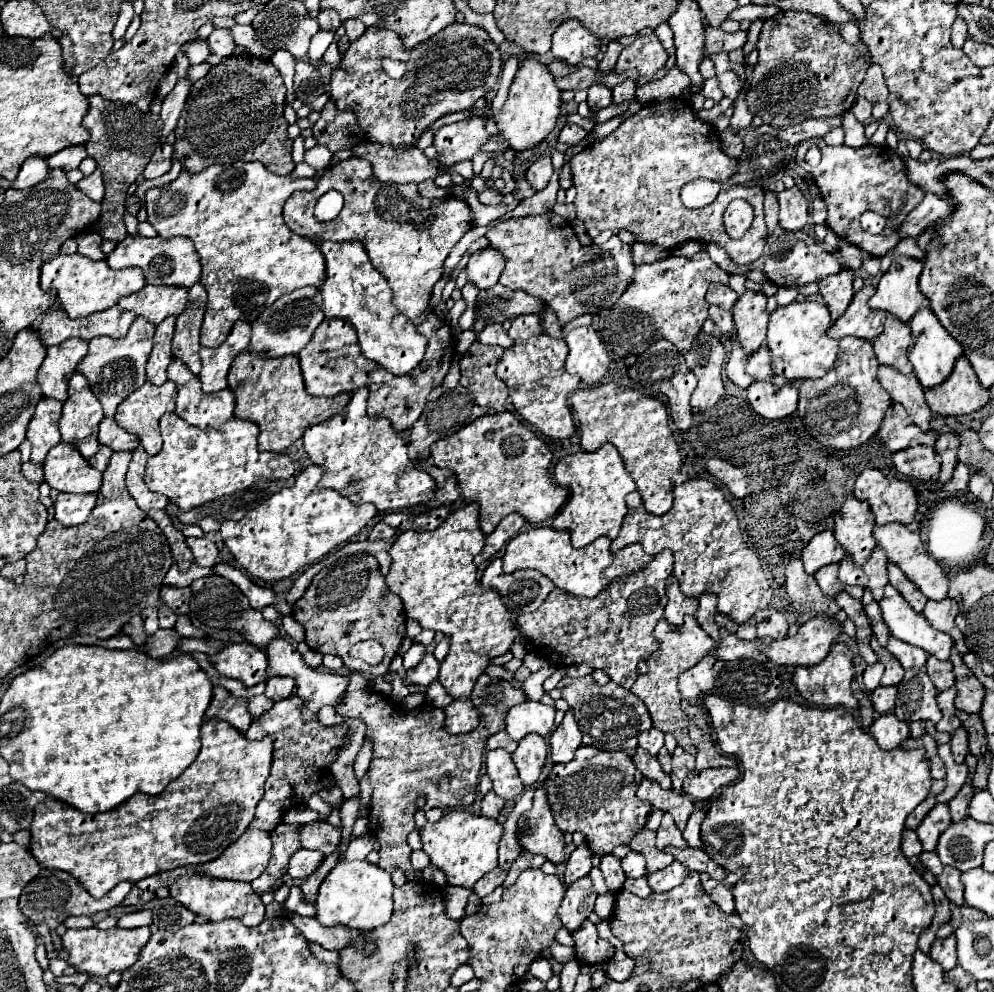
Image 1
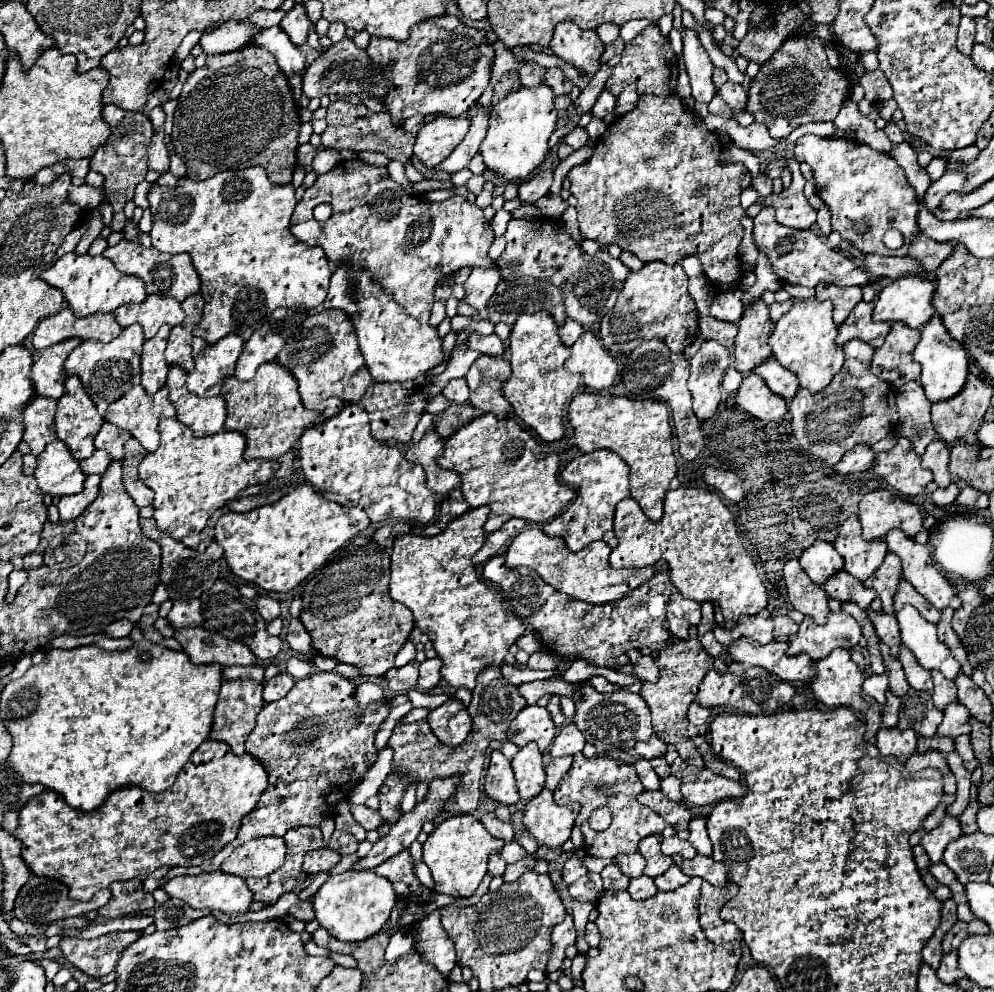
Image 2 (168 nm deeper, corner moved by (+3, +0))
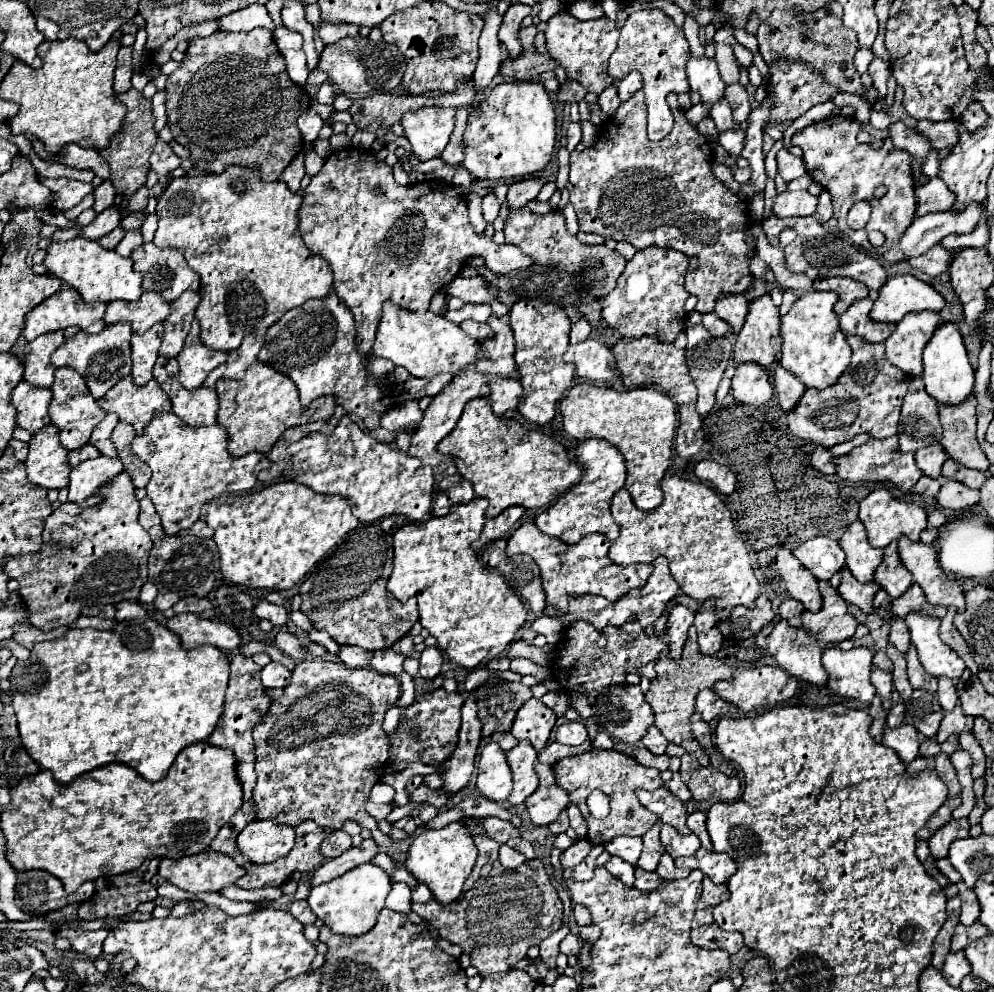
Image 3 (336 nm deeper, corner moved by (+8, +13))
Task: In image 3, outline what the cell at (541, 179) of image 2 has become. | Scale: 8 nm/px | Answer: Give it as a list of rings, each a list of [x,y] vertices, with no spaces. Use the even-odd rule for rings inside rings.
[[[528,178],[528,180],[518,180],[512,182],[508,188],[508,206],[510,208],[524,208],[528,200],[534,200],[542,188],[542,180],[540,178]]]

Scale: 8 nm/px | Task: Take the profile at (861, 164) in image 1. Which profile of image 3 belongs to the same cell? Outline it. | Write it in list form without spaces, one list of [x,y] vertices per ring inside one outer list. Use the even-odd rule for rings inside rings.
[[[830,116],[826,120],[814,122],[800,132],[792,136],[792,144],[800,146],[804,156],[806,170],[812,180],[822,184],[830,194],[832,194],[832,204],[834,204],[834,218],[838,220],[838,228],[844,234],[850,234],[852,230],[846,226],[846,212],[856,200],[866,200],[872,206],[872,216],[870,222],[866,224],[866,232],[878,230],[884,234],[886,242],[880,248],[874,248],[872,244],[866,246],[870,256],[882,256],[896,242],[900,242],[900,234],[908,228],[908,224],[914,218],[916,212],[916,196],[914,196],[914,178],[910,170],[910,154],[906,150],[898,150],[892,146],[888,138],[888,130],[876,130],[870,124],[860,124],[854,118],[848,116]],[[864,130],[872,136],[880,136],[884,144],[880,148],[874,148],[872,144],[860,144],[856,140],[856,134]],[[878,186],[886,186],[888,192],[882,198],[874,196],[874,190]]]

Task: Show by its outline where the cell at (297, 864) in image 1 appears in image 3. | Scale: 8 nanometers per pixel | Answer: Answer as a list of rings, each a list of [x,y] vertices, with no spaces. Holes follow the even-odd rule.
[[[338,830],[338,832],[330,832],[328,834],[328,838],[320,846],[320,852],[324,854],[326,860],[330,860],[330,858],[336,858],[338,854],[342,854],[344,850],[348,850],[350,846],[352,846],[350,836],[346,832]]]

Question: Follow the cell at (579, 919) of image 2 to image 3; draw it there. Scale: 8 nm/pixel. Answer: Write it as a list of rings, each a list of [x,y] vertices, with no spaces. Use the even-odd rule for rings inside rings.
[[[598,844],[598,846],[592,846],[590,854],[574,868],[568,868],[564,870],[564,880],[566,882],[576,882],[576,880],[590,880],[592,878],[592,872],[594,872],[594,860],[598,854],[604,852],[604,846]]]

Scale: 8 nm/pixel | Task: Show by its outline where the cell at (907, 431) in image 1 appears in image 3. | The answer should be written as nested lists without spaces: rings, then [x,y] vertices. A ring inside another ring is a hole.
[[[818,446],[812,452],[812,466],[822,472],[822,474],[836,474],[836,462],[834,462],[834,454],[830,454],[830,450],[826,450],[824,446]]]

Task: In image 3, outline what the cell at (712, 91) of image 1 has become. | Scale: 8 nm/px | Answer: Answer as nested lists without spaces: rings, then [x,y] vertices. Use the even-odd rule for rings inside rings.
[[[720,98],[716,104],[710,106],[710,116],[712,116],[712,120],[716,122],[718,132],[728,130],[728,128],[738,128],[738,126],[740,126],[740,124],[732,118],[730,106],[728,106],[728,102],[726,102],[724,98]]]

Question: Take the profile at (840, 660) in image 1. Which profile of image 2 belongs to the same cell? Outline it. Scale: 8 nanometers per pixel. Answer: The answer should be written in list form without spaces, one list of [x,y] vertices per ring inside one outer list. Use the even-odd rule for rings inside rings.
[[[837,649],[829,657],[815,663],[817,677],[811,683],[815,697],[827,707],[849,707],[853,711],[865,711],[863,699],[865,673],[851,661],[849,651]]]

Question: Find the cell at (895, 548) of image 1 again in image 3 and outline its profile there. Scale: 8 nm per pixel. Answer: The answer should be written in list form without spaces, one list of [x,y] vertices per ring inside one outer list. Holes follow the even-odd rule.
[[[900,538],[898,554],[902,564],[914,576],[914,582],[922,586],[930,604],[956,606],[956,610],[966,608],[964,590],[956,580],[942,572],[934,546],[924,542],[912,542],[910,538]]]

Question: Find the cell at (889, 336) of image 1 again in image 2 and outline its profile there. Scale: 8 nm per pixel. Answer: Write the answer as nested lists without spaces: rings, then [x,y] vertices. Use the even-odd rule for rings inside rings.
[[[893,323],[893,329],[887,335],[883,347],[875,349],[871,363],[873,373],[895,389],[917,379],[921,375],[921,365],[913,359],[911,353],[919,343],[919,337],[919,329],[911,329],[905,323]]]

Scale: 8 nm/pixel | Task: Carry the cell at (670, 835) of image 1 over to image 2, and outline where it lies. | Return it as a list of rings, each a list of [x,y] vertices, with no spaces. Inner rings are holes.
[[[667,825],[665,831],[663,831],[661,851],[663,851],[665,855],[669,855],[669,857],[681,855],[681,857],[685,857],[685,859],[693,859],[693,857],[697,855],[697,851],[693,849],[693,845],[689,845],[689,843],[683,841],[683,839],[679,839],[677,833],[673,831],[673,827],[669,827],[669,825]]]

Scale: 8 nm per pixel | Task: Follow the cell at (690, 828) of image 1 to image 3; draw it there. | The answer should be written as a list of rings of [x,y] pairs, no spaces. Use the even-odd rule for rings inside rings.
[[[692,812],[692,814],[688,814],[686,826],[700,838],[700,842],[702,842],[702,846],[704,846],[706,850],[712,850],[710,836],[708,836],[708,832],[706,832],[706,814],[704,814],[704,812]]]

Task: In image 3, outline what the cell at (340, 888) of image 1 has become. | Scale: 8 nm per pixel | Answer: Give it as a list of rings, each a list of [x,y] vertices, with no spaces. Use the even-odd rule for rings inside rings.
[[[360,864],[358,868],[342,874],[340,878],[334,878],[330,882],[324,882],[316,888],[312,888],[308,896],[308,904],[312,912],[336,934],[346,936],[360,936],[376,924],[376,918],[380,910],[384,908],[384,900],[392,888],[392,882],[388,874],[376,866],[376,864]]]

